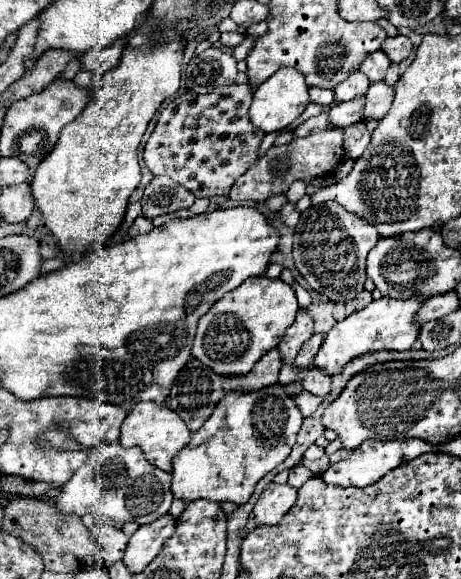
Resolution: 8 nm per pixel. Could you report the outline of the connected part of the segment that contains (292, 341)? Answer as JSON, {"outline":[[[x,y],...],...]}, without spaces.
{"outline":[[[298,308],[298,314],[296,314],[296,320],[294,324],[286,330],[282,342],[278,344],[278,350],[282,354],[282,360],[288,360],[292,362],[294,356],[298,354],[300,346],[314,334],[314,320],[312,316],[308,314],[306,308]]]}

